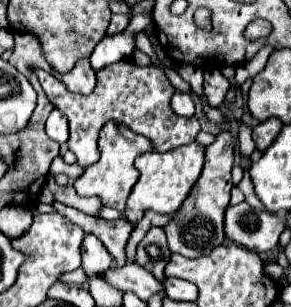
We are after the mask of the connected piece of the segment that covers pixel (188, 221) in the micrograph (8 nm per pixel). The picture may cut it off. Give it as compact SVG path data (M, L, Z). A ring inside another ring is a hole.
M222 131L216 141L206 147L206 161L200 179L192 187L190 195L184 199L180 209L172 215L168 225L164 227L168 237L168 247L172 253L184 255L184 257L200 257L210 255L210 251L226 241L224 235L224 211L230 201L230 189L232 185L232 165L234 165L234 135L230 131Z

